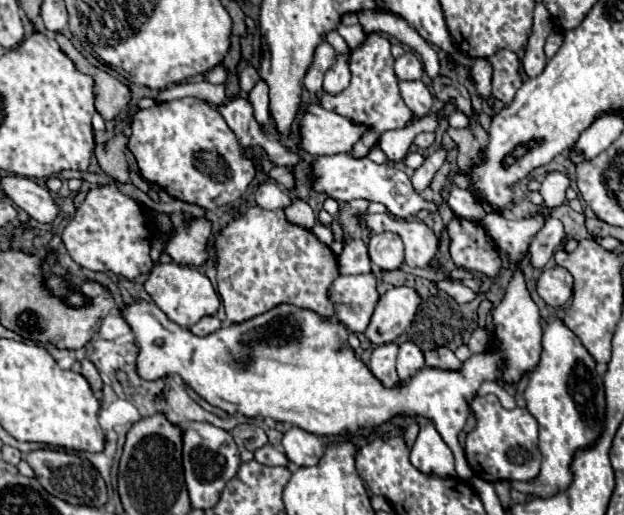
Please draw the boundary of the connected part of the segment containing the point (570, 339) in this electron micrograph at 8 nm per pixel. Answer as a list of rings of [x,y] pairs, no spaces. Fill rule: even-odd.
[[[552,321],[544,329],[542,357],[538,369],[532,371],[524,391],[528,411],[540,425],[542,469],[532,481],[511,481],[514,489],[538,497],[552,497],[572,483],[572,461],[576,451],[594,447],[606,425],[604,383],[596,373],[596,361],[584,349],[580,339],[560,321]]]

